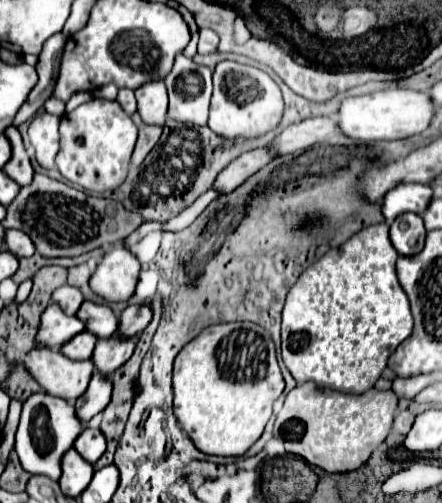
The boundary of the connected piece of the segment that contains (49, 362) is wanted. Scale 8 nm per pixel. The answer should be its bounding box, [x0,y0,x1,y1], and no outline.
[27,348,93,402]

